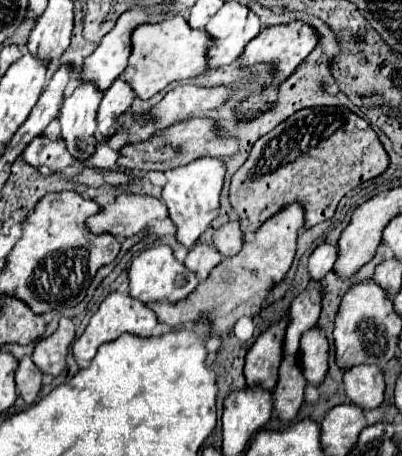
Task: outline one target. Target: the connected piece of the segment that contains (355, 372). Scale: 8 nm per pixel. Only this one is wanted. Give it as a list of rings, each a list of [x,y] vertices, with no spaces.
[[[358,365],[344,371],[346,397],[366,411],[376,409],[384,401],[384,387],[384,375],[378,365]]]

